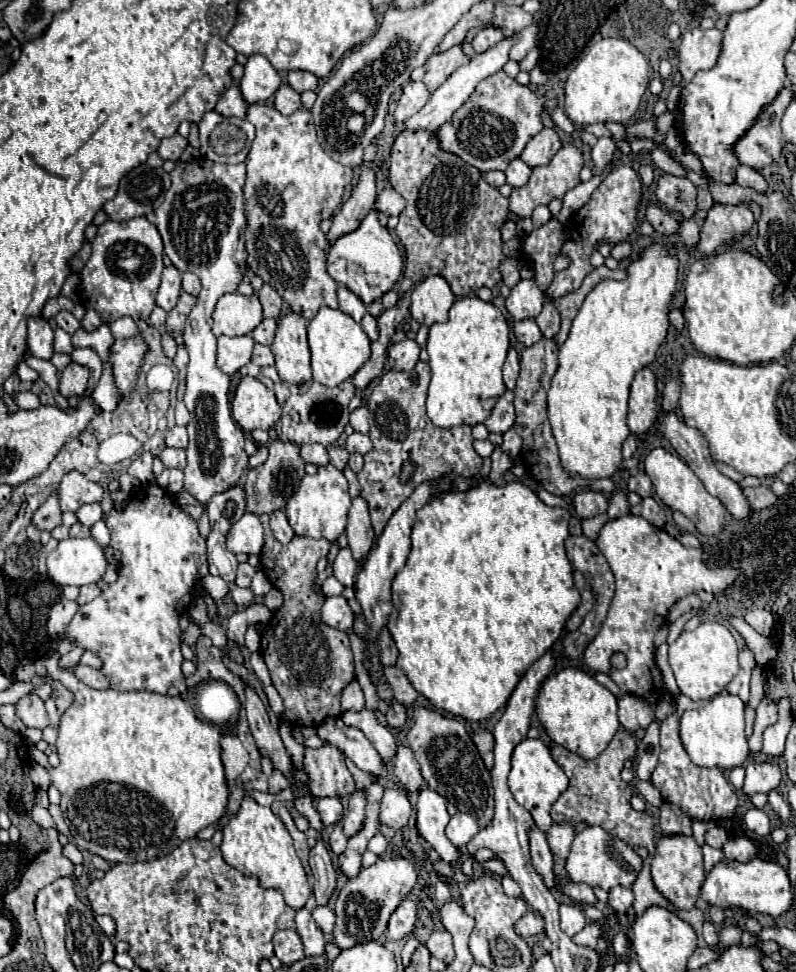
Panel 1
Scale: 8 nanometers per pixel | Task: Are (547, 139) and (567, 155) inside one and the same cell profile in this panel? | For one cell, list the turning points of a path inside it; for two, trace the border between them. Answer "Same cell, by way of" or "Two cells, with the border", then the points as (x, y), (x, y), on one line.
Two cells, with the border (532, 169), (549, 164), (550, 160), (556, 155), (556, 152), (565, 143)

